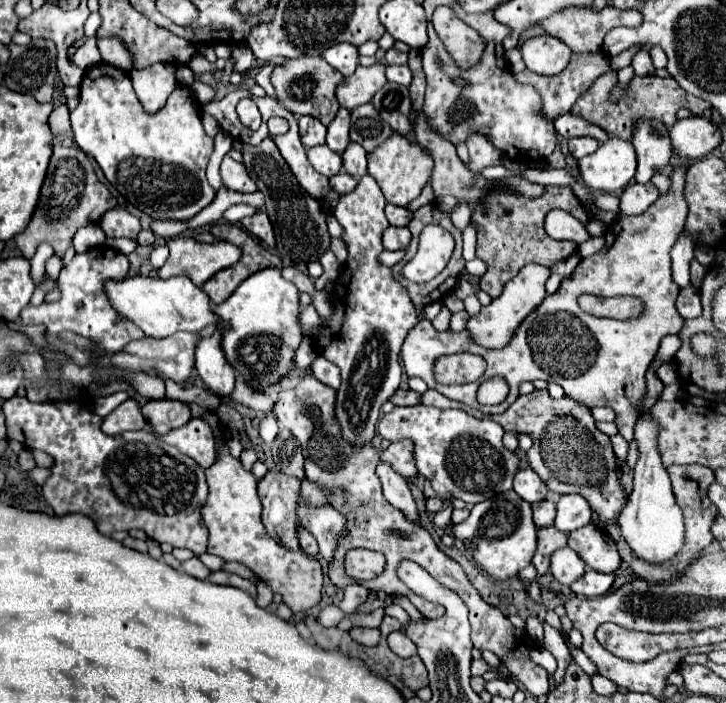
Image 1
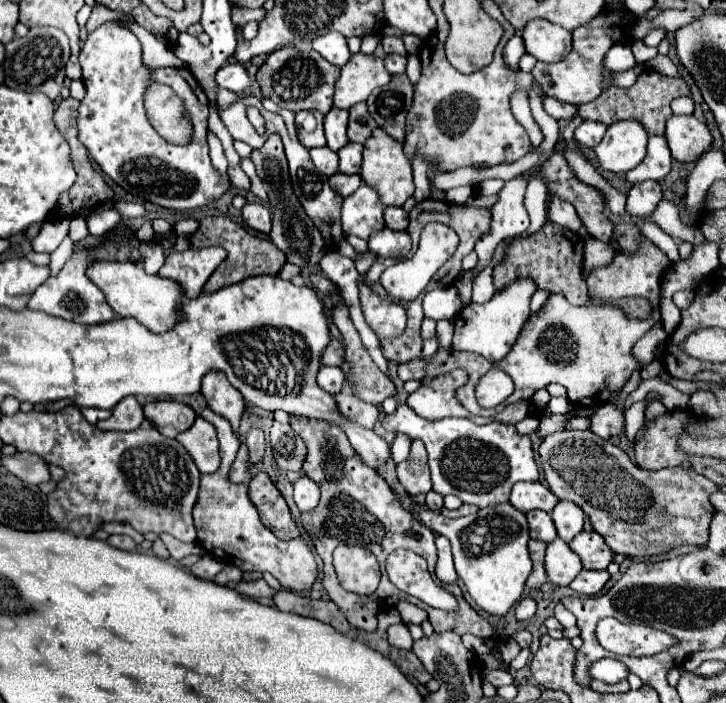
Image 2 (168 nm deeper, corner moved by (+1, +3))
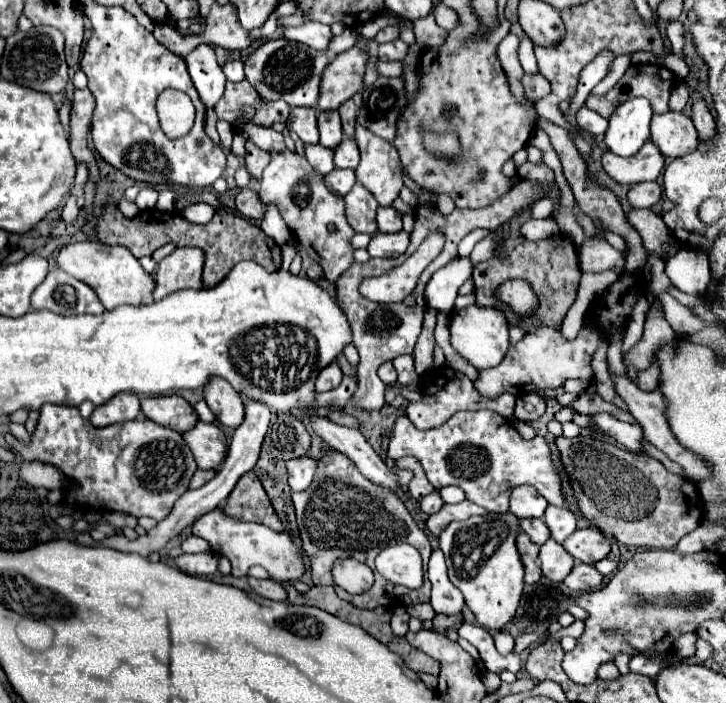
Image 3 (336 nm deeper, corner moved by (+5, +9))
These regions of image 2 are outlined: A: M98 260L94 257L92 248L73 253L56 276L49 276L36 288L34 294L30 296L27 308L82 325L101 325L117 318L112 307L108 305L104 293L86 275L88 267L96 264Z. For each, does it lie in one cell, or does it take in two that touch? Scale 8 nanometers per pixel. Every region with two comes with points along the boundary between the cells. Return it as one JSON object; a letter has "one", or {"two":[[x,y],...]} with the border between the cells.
{"A":"one"}

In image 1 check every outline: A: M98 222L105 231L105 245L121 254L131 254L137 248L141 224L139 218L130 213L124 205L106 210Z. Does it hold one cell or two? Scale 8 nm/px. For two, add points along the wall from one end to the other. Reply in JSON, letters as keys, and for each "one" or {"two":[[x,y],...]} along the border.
{"A":{"two":[[107,237],[121,237],[135,239]]}}

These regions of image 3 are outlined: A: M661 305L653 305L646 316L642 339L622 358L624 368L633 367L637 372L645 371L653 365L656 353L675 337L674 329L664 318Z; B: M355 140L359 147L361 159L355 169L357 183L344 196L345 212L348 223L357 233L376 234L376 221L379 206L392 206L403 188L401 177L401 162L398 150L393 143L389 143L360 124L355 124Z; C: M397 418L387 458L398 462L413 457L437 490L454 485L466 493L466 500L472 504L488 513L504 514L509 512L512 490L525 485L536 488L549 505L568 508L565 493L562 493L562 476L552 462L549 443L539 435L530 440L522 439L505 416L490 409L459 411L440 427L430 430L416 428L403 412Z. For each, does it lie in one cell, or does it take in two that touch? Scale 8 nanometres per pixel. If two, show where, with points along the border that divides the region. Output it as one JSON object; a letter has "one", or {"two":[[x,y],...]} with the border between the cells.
{"A":"one","B":{"two":[[357,182],[373,196],[379,205]]},"C":"one"}

